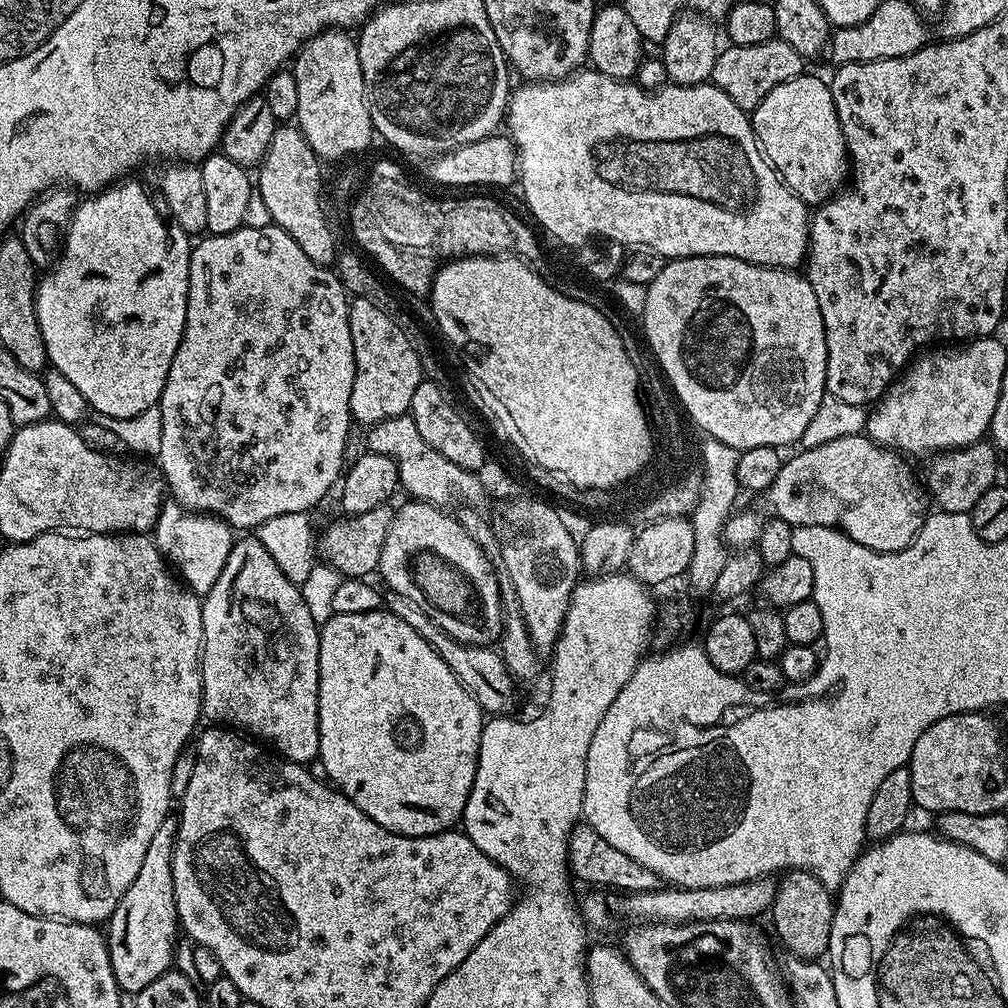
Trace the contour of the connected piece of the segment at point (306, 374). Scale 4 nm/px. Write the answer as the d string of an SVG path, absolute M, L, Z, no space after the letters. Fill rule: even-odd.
M270 223L261 228L249 228L247 226L234 230L230 234L218 234L217 236L208 234L203 237L204 241L193 247L190 258L190 270L188 271L188 305L186 306L186 326L182 334L182 342L178 346L178 354L174 354L174 362L170 362L170 374L166 378L166 386L160 395L159 409L162 414L162 450L158 457L158 467L164 477L167 491L171 499L190 512L197 514L207 514L216 516L232 525L236 530L255 530L262 522L270 522L270 518L278 518L278 514L298 514L299 512L311 513L312 507L331 490L337 487L342 473L345 471L344 451L348 448L348 427L353 427L352 411L350 410L350 396L354 390L354 374L356 373L356 363L354 362L354 342L350 338L350 318L348 317L348 305L350 303L349 293L344 291L344 283L331 267L315 264L306 258L306 253L302 251L302 246L286 234L286 230L276 227Z

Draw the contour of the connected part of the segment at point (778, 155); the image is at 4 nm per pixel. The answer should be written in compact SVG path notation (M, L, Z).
M805 74L774 86L750 119L765 160L798 199L809 206L819 206L840 191L849 175L850 161L832 90L825 81L823 84L818 77Z

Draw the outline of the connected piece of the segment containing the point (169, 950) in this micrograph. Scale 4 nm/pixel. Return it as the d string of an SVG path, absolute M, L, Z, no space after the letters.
M169 814L162 826L158 826L158 831L146 850L146 858L142 858L138 878L134 878L130 890L122 894L118 906L106 921L108 953L114 978L121 992L141 992L143 988L150 986L150 982L154 982L154 978L173 967L173 953L178 941L172 873L177 830L178 819L175 815Z

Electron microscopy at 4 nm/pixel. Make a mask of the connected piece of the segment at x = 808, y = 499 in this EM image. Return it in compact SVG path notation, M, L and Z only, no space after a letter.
M864 434L836 438L801 451L781 463L778 478L766 493L775 519L793 526L830 526L875 552L900 552L916 540L924 519L930 515L930 496L921 477L919 480L912 473L909 461L901 453L874 443Z

